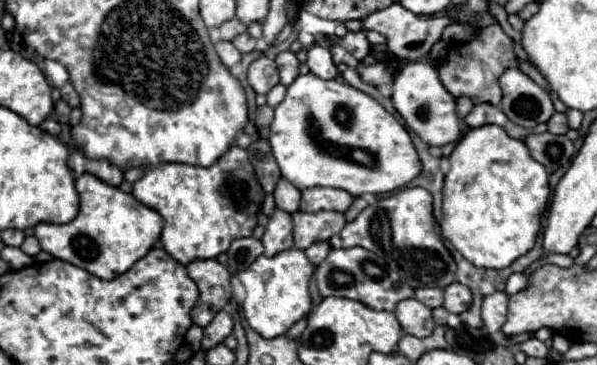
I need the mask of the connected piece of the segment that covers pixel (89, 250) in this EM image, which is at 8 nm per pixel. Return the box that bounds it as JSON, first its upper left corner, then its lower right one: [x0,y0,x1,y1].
[34,174,164,280]

